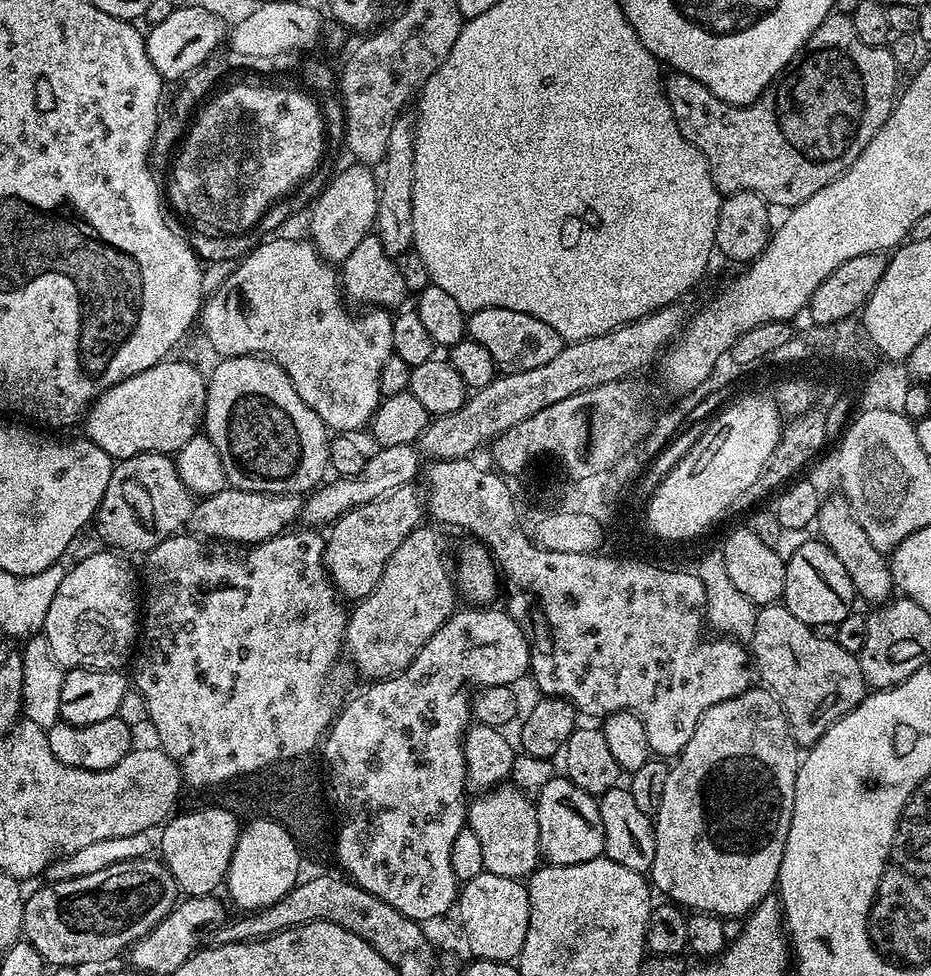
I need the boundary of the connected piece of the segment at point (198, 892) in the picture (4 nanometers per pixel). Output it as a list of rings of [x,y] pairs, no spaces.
[[[200,808],[197,812],[173,815],[159,829],[159,855],[170,870],[177,889],[185,897],[212,896],[215,888],[227,881],[230,858],[234,854],[241,827],[241,821],[236,821],[235,814],[228,808]]]

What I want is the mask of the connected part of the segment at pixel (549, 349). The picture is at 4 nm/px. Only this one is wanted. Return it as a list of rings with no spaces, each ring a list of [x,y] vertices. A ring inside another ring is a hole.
[[[487,308],[471,313],[466,320],[466,332],[474,342],[490,350],[497,369],[504,372],[521,372],[534,370],[534,366],[546,366],[546,362],[552,361],[566,343],[558,330],[546,326],[546,322],[530,314],[505,308]]]

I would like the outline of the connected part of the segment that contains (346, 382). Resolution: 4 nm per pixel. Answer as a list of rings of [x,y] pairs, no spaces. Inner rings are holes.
[[[278,238],[265,239],[253,252],[243,257],[233,267],[237,268],[233,272],[231,270],[227,273],[225,281],[222,282],[220,288],[216,292],[211,293],[203,301],[202,311],[198,317],[199,327],[204,327],[204,336],[208,339],[209,346],[217,352],[217,357],[267,356],[268,359],[273,360],[278,366],[282,366],[282,370],[286,370],[290,382],[294,382],[294,390],[298,390],[298,398],[302,398],[302,402],[306,402],[306,406],[310,406],[310,410],[314,410],[314,414],[318,414],[318,418],[322,418],[324,425],[333,433],[359,433],[359,428],[367,429],[371,425],[372,417],[375,416],[382,399],[380,387],[378,386],[378,377],[382,374],[382,366],[386,363],[386,358],[390,358],[394,354],[392,351],[392,316],[384,310],[368,310],[365,311],[368,312],[365,316],[351,316],[348,313],[349,305],[342,299],[342,289],[340,287],[337,269],[331,263],[320,259],[320,254],[316,251],[316,247],[307,239],[274,239]]]

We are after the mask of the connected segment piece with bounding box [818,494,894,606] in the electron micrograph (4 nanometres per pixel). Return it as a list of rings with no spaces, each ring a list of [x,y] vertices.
[[[843,494],[835,495],[823,497],[818,517],[819,539],[823,540],[830,550],[834,550],[834,554],[838,554],[838,562],[846,566],[846,574],[850,574],[857,597],[861,601],[869,600],[872,606],[879,606],[885,603],[894,592],[892,565],[889,557],[879,552],[874,542],[870,542],[870,538],[866,538],[866,530],[858,526],[858,518],[850,510],[848,499]]]

